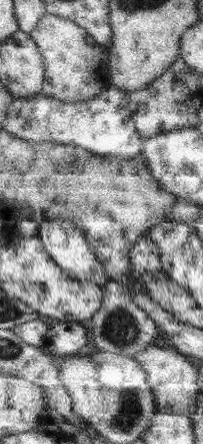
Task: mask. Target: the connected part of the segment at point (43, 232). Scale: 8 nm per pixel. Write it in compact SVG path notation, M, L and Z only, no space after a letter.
M49 220L39 223L37 235L42 238L46 250L52 258L71 277L83 282L95 282L103 286L110 279L106 274L103 262L99 261L98 255L91 249L90 242L87 241L83 230L71 220Z

